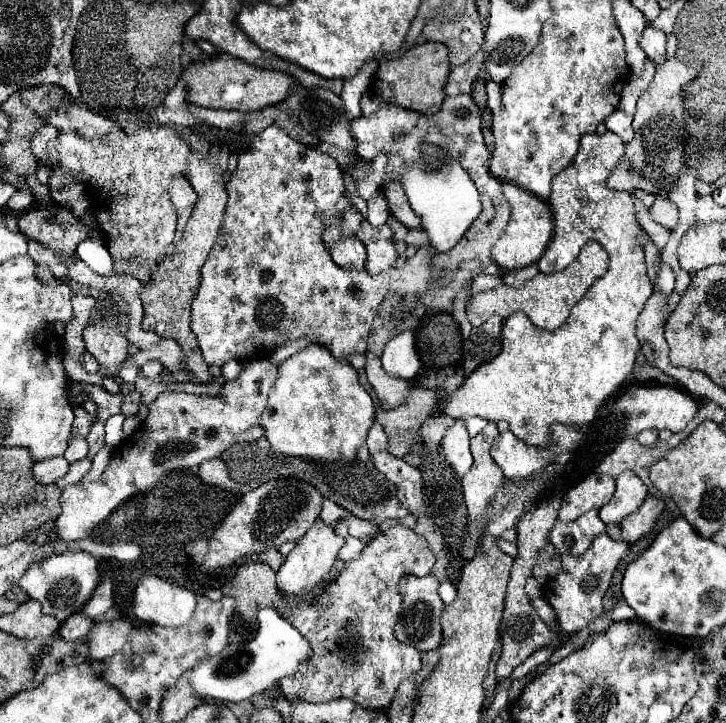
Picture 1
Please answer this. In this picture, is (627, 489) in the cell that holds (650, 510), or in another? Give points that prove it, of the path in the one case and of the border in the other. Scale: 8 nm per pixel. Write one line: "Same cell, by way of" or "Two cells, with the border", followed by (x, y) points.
Two cells, with the border (606, 525), (620, 523), (625, 517), (637, 511), (648, 494)

